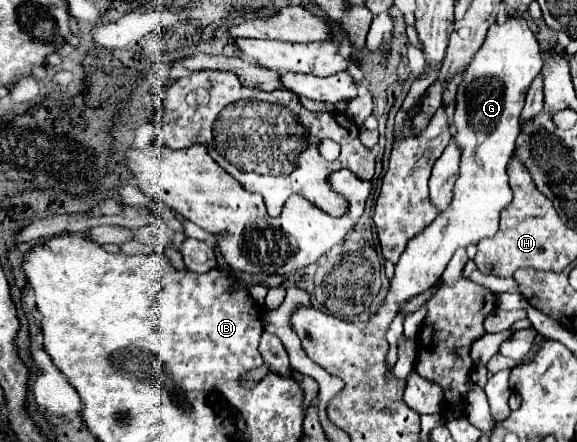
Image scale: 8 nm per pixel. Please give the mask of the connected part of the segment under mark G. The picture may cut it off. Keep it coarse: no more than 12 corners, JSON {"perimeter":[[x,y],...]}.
{"perimeter":[[489,28],[457,88],[447,210],[407,242],[367,332],[497,232],[539,42]]}

